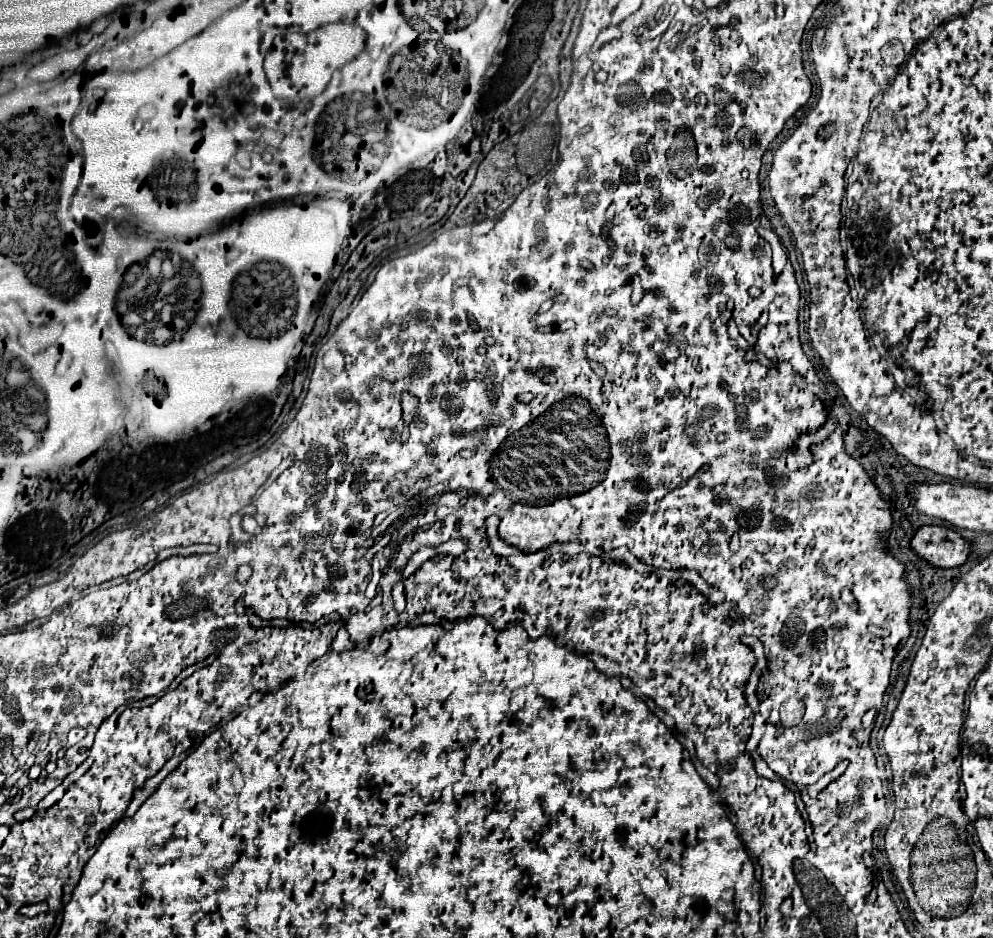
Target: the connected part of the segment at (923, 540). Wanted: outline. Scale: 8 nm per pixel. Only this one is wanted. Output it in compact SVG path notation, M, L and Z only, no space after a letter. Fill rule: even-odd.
M941 525L921 527L911 539L911 547L919 557L935 567L961 567L971 553L969 541Z

